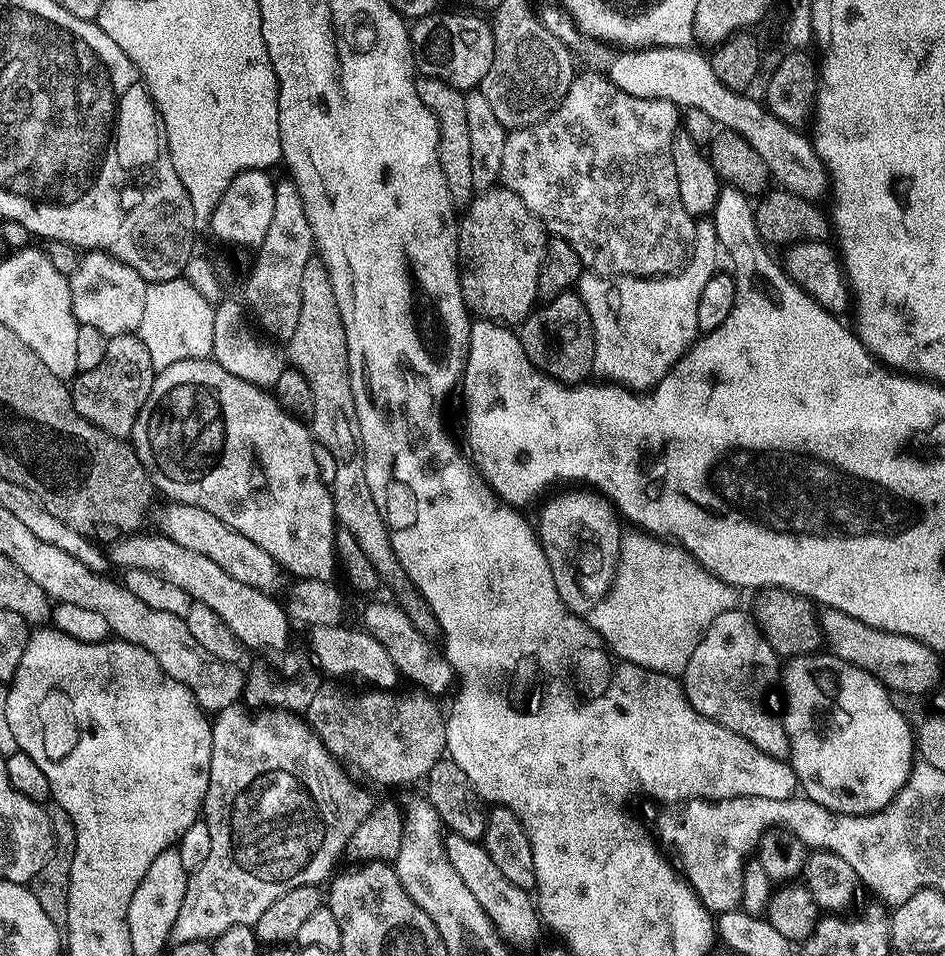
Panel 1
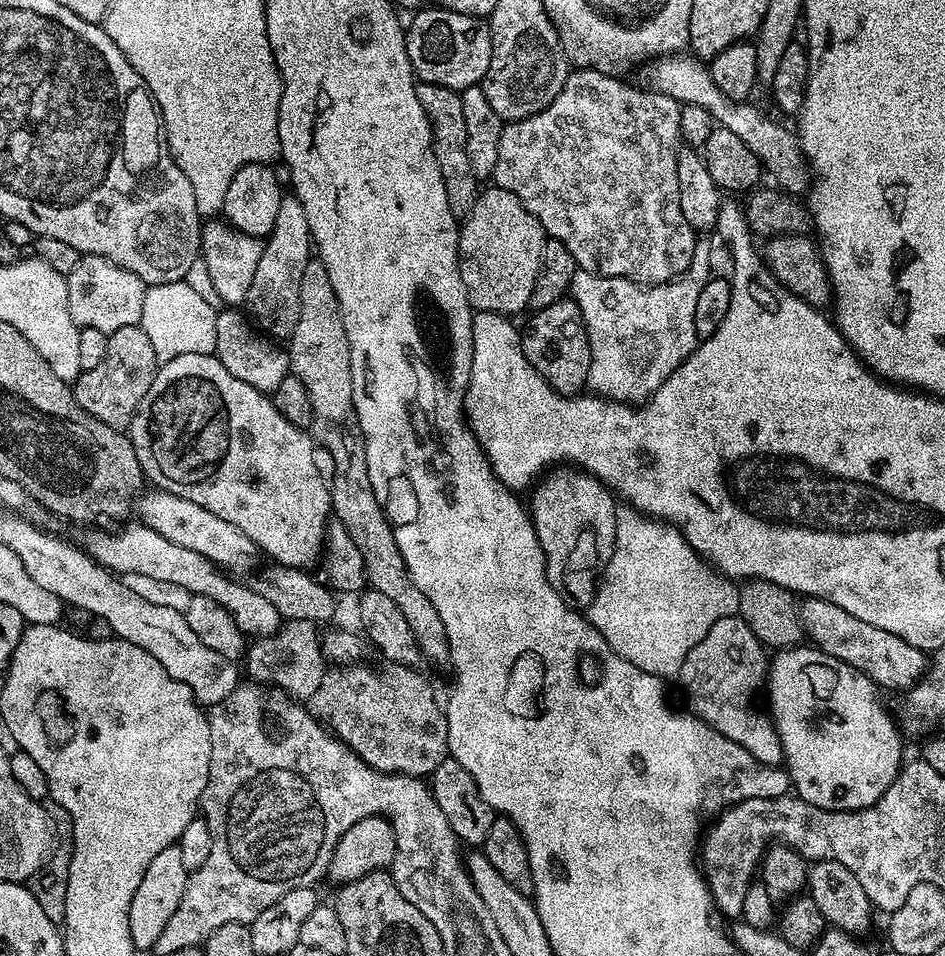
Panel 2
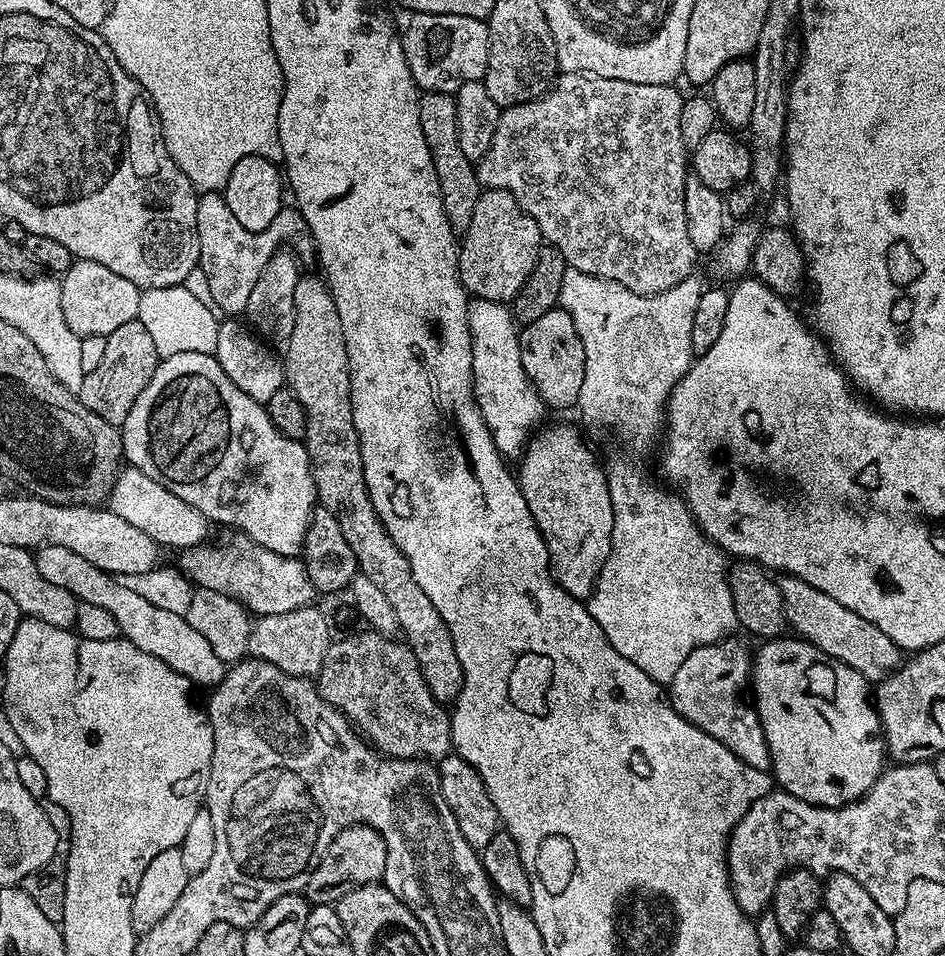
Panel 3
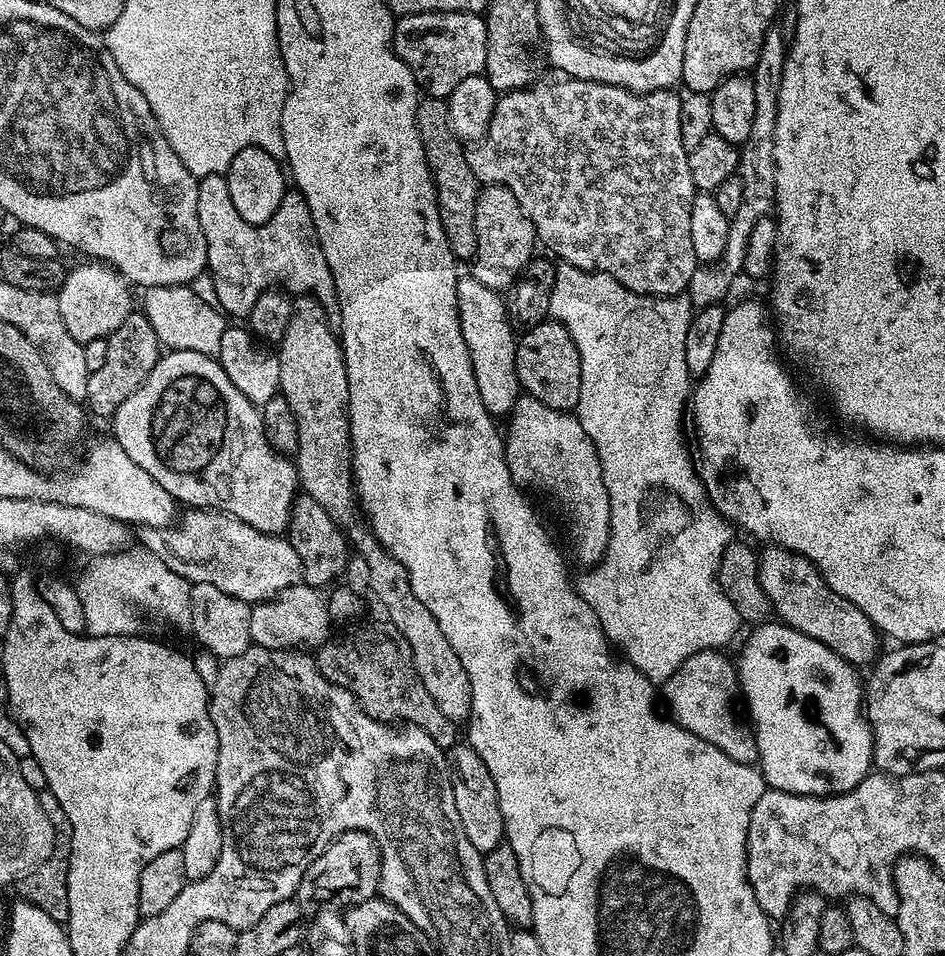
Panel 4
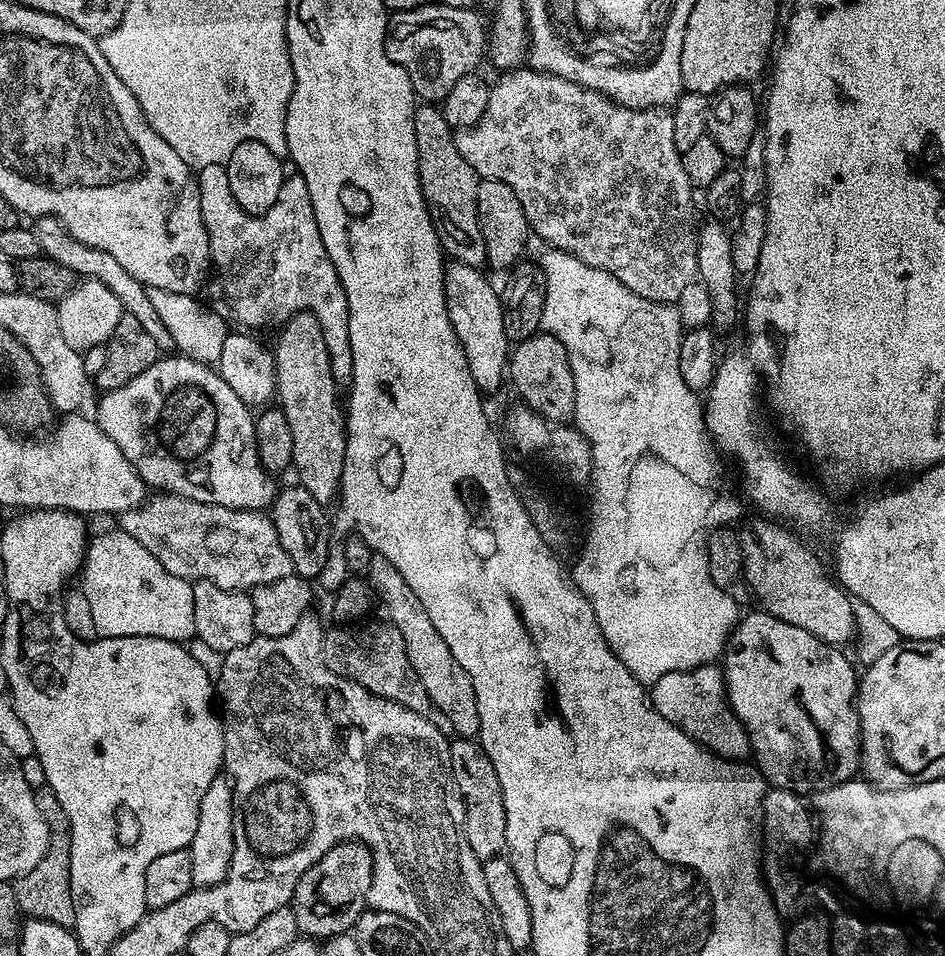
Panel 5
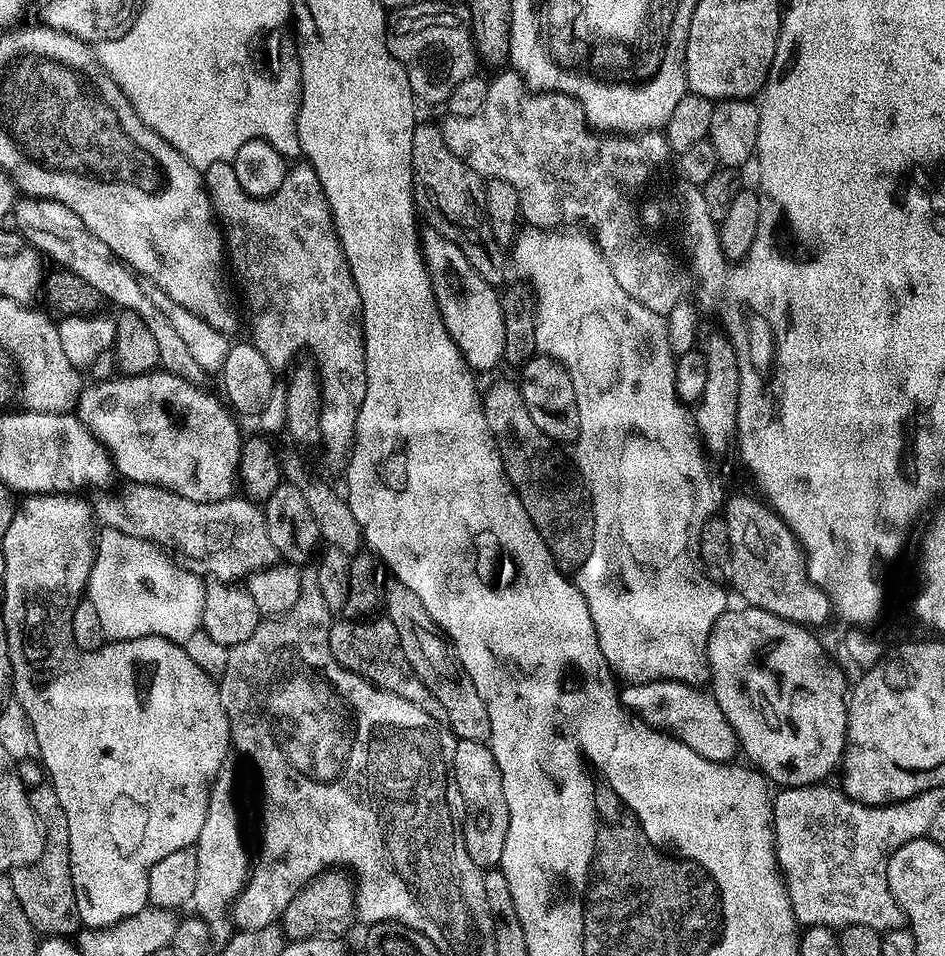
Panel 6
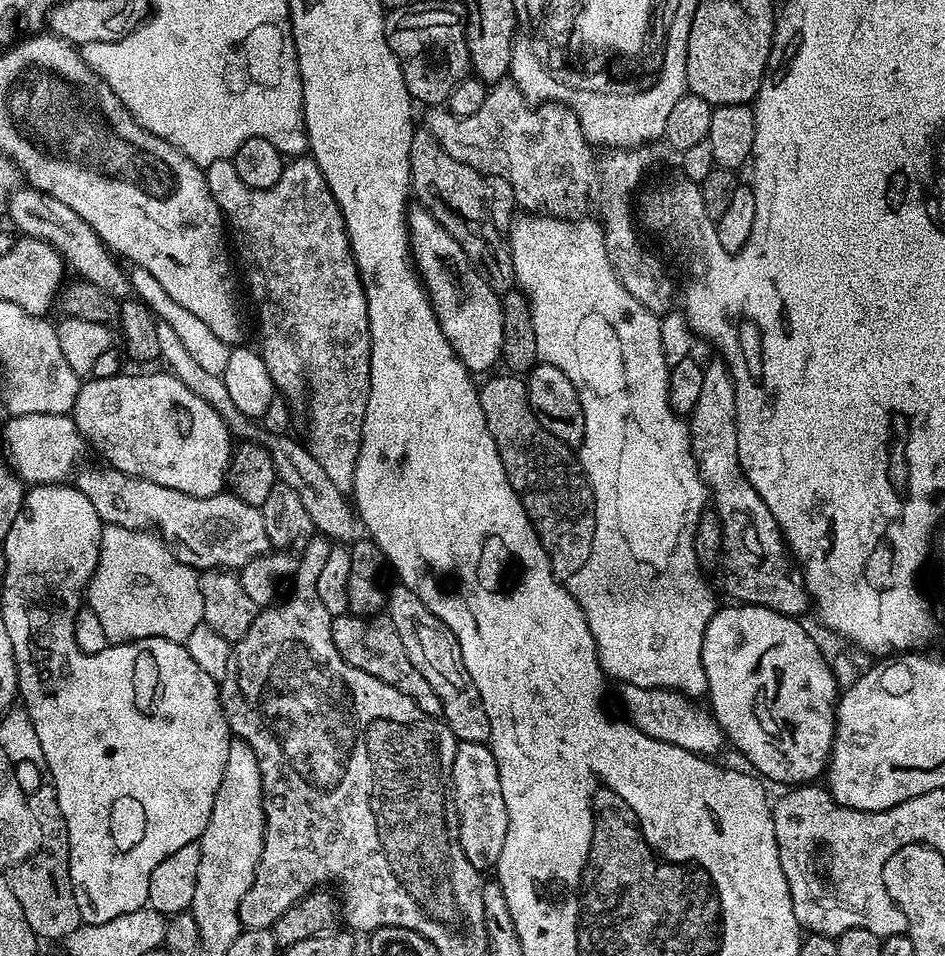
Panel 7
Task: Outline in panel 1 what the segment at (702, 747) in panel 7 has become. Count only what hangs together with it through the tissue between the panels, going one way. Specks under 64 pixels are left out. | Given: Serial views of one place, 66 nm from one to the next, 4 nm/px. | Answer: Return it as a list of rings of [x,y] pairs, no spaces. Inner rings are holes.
[[[734,607],[728,612],[718,614],[718,618],[714,618],[714,622],[710,622],[710,626],[701,636],[698,646],[694,646],[694,654],[690,654],[684,667],[682,677],[684,693],[690,706],[694,706],[694,710],[698,710],[698,714],[718,722],[726,730],[734,730],[734,734],[742,734],[742,738],[746,742],[758,746],[758,750],[762,754],[770,754],[770,758],[788,760],[792,755],[792,743],[784,729],[783,719],[779,715],[771,716],[764,709],[764,695],[767,694],[768,687],[775,680],[777,683],[782,672],[782,660],[772,649],[770,642],[766,642],[766,638],[760,633],[755,619],[749,613],[747,616],[746,613],[740,611],[739,607]]]

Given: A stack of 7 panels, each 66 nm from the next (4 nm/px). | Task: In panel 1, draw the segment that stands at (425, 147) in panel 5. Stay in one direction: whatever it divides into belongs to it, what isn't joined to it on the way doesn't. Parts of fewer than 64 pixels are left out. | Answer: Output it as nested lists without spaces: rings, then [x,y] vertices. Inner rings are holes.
[[[417,75],[415,77],[418,98],[434,114],[440,131],[438,158],[442,166],[442,174],[446,174],[446,186],[450,190],[450,198],[457,206],[467,206],[473,198],[470,167],[470,125],[466,123],[466,95],[461,89],[450,86],[433,76]]]

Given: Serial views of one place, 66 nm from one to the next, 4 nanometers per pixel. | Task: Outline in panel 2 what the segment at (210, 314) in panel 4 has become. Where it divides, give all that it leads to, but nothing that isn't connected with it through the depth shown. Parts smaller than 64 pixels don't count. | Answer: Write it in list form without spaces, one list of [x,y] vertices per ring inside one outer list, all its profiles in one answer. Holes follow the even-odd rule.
[[[179,280],[145,287],[142,318],[138,326],[144,331],[146,338],[150,338],[150,346],[154,346],[157,361],[182,358],[182,354],[210,356],[216,351],[217,309],[212,308],[211,299],[208,301],[194,285],[188,283]]]

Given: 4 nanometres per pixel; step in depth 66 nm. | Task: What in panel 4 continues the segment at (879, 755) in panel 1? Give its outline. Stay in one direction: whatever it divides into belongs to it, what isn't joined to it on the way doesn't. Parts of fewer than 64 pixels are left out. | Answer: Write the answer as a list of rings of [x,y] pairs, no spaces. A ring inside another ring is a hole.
[[[761,622],[751,629],[748,641],[740,652],[738,659],[738,688],[742,693],[742,700],[748,703],[747,719],[752,725],[752,733],[756,735],[758,742],[758,767],[764,775],[765,785],[777,792],[789,792],[799,796],[839,796],[842,792],[849,792],[860,785],[873,771],[872,763],[872,725],[868,723],[865,713],[862,711],[862,676],[848,661],[834,654],[822,642],[794,630],[789,624],[783,622]]]

